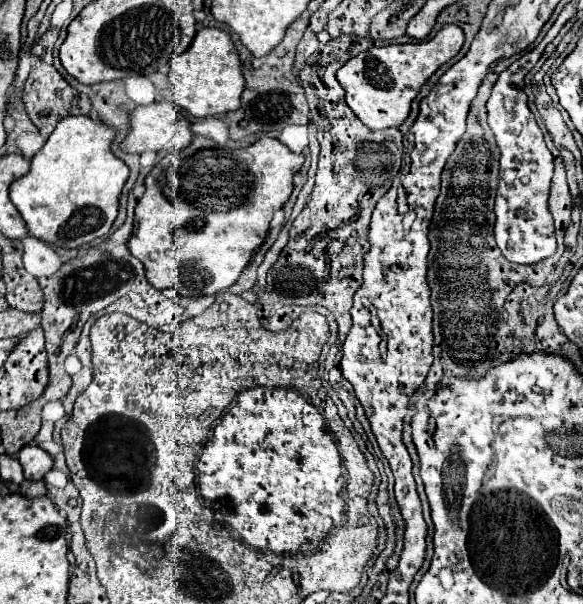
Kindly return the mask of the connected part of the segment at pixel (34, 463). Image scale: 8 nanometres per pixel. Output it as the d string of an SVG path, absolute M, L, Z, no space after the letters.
M26 445L18 453L18 461L20 461L22 469L24 469L24 479L28 479L28 481L40 481L40 479L44 479L44 475L54 465L52 457L44 449L40 449L38 445Z

